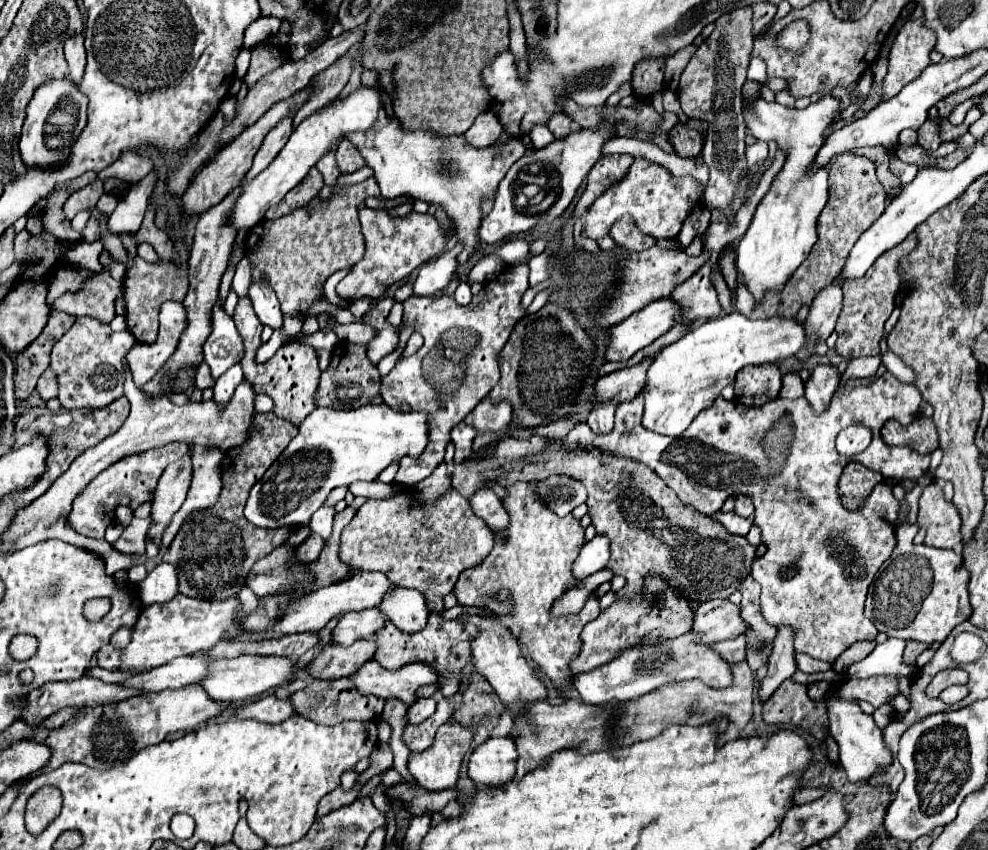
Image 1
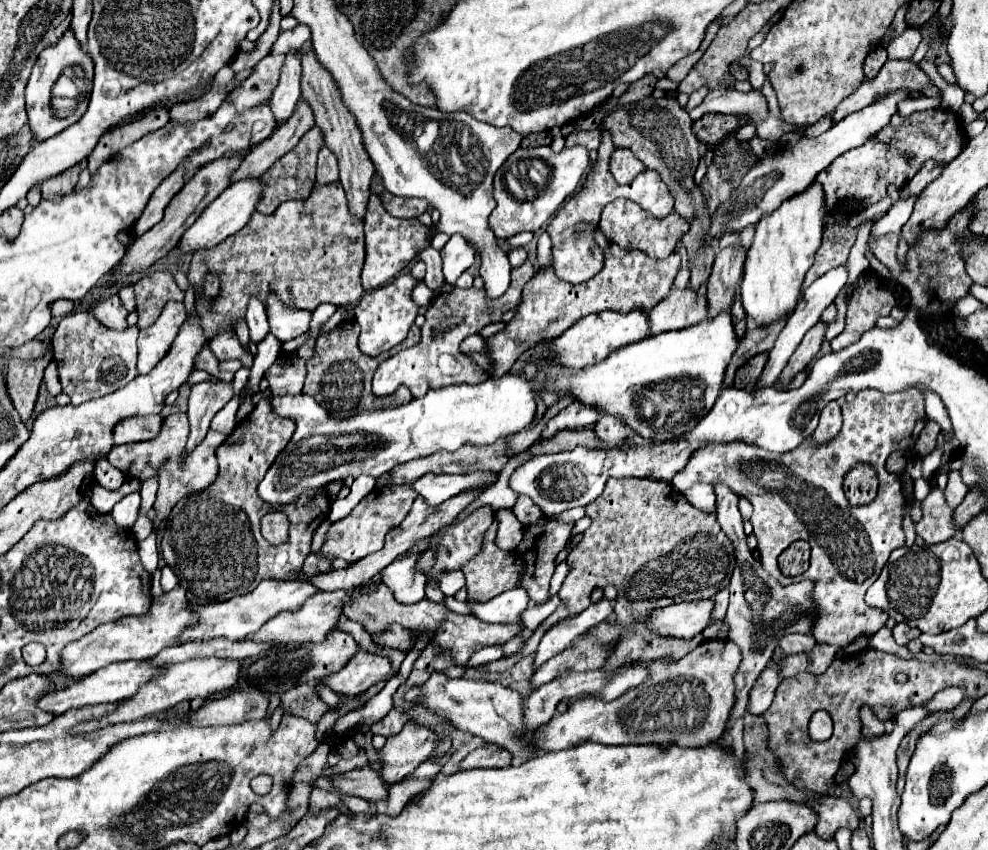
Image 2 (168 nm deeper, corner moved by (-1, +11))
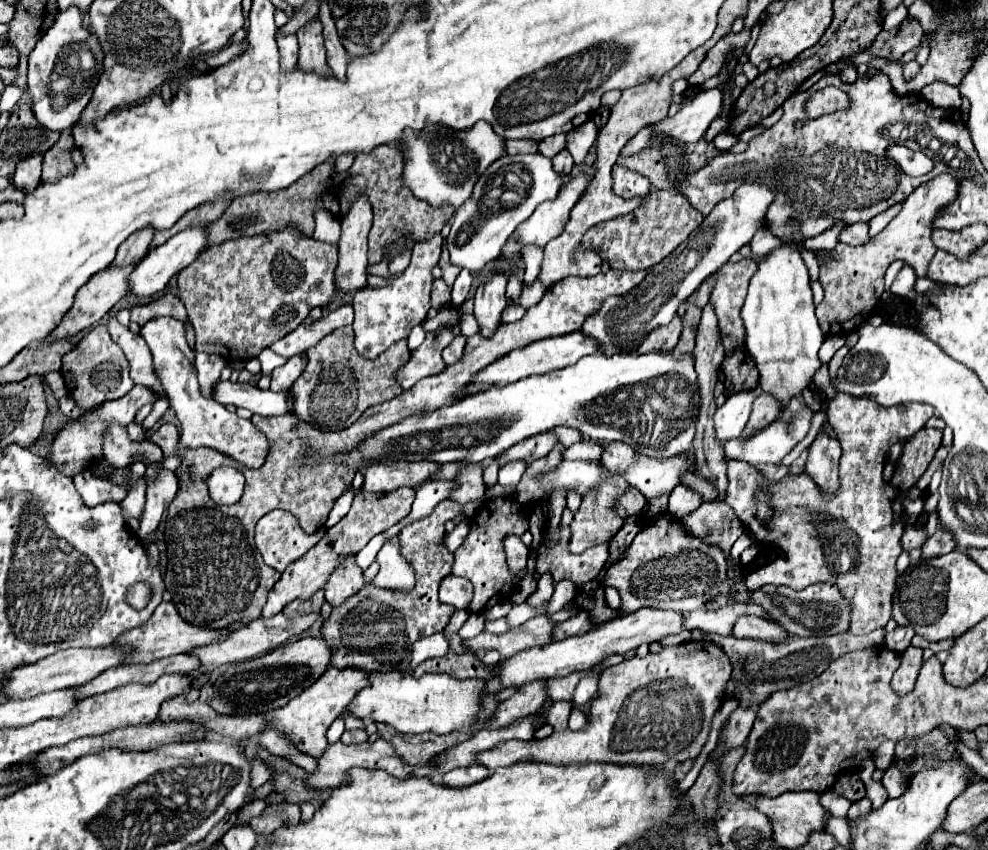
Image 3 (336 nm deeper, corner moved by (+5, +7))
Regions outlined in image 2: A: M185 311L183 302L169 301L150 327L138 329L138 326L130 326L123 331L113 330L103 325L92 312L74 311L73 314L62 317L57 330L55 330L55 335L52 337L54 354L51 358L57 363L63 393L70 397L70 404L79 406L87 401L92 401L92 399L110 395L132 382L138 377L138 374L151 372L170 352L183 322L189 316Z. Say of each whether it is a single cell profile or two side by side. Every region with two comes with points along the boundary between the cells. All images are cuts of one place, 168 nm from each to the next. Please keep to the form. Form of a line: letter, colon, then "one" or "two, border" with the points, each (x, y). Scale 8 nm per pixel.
A: two, border (140, 329), (137, 333), (136, 368), (138, 373)

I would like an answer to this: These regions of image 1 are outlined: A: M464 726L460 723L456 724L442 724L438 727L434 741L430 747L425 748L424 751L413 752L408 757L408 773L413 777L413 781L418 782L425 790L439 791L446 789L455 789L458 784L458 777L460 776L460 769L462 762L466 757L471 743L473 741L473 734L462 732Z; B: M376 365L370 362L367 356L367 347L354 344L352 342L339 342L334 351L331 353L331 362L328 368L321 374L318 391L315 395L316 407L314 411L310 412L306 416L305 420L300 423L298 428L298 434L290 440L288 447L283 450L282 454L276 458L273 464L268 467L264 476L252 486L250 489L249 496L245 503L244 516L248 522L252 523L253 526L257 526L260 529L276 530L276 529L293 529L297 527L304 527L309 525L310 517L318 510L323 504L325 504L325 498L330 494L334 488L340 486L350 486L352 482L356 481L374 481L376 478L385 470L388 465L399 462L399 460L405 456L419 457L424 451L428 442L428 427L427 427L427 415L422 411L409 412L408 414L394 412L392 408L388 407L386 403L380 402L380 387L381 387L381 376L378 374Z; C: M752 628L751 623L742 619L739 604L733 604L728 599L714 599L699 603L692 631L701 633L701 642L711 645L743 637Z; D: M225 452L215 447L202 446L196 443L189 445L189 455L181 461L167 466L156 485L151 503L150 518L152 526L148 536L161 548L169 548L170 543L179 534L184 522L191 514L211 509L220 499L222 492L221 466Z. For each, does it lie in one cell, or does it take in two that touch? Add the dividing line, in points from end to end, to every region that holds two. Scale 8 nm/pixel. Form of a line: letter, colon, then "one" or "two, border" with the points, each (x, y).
A: one
B: two, border (379, 402), (370, 402), (352, 409), (332, 408), (328, 405), (317, 407)
C: one
D: two, border (189, 456), (191, 480), (188, 483), (184, 500), (163, 531), (161, 546)

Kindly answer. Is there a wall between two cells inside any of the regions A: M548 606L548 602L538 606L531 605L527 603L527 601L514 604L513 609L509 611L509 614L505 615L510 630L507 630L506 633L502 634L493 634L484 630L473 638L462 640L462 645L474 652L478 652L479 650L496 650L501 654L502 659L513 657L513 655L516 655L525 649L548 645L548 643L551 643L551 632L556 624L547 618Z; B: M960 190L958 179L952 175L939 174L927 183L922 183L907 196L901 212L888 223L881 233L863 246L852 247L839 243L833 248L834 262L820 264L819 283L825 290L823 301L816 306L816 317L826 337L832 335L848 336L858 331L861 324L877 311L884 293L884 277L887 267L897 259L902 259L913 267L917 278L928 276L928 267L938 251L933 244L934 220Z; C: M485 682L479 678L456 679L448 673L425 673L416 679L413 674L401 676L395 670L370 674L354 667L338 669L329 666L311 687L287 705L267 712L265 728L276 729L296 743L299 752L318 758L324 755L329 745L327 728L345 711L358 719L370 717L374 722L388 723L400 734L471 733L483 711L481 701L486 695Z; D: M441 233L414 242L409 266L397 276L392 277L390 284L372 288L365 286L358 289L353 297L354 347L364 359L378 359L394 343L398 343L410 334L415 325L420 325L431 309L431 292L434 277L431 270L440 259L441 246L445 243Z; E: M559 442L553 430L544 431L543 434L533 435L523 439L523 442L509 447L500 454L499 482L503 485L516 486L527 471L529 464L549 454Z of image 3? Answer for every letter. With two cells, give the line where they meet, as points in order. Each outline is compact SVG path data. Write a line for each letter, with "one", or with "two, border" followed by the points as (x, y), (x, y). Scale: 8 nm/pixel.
A: two, border (546, 616), (535, 615), (510, 629)
B: one
C: two, border (370, 674), (367, 685), (350, 701), (347, 710)
D: one
E: two, border (530, 463), (516, 459), (509, 460), (500, 466)

